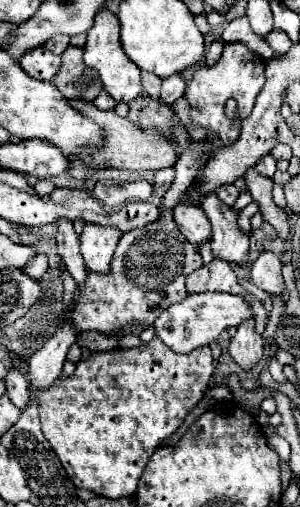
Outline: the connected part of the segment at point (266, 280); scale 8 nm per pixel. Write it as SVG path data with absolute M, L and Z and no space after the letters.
M263 252L251 266L251 280L255 286L269 294L283 294L283 274L281 260L273 252Z

